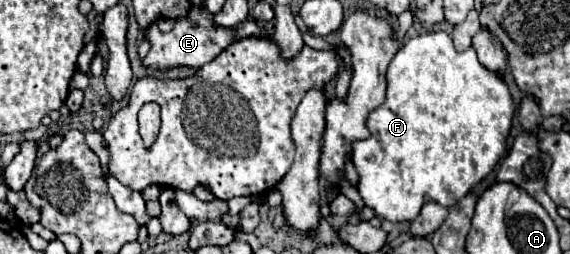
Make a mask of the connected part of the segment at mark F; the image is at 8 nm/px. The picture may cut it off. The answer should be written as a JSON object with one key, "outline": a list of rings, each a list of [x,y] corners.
{"outline":[[[431,31],[409,39],[391,59],[385,81],[385,101],[367,117],[371,135],[353,143],[351,159],[359,175],[357,191],[363,203],[381,219],[413,221],[425,203],[435,201],[451,207],[493,171],[507,147],[515,103],[505,81],[479,63],[475,49],[455,51],[445,31]]]}

